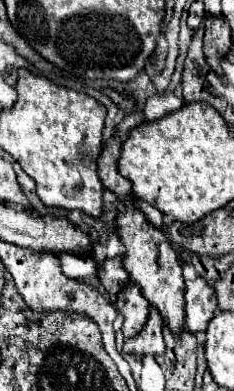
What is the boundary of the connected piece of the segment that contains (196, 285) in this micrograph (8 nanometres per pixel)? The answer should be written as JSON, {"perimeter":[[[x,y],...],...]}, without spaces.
{"perimeter":[[[203,277],[187,281],[185,285],[185,327],[191,333],[205,331],[217,311],[215,289]]]}

